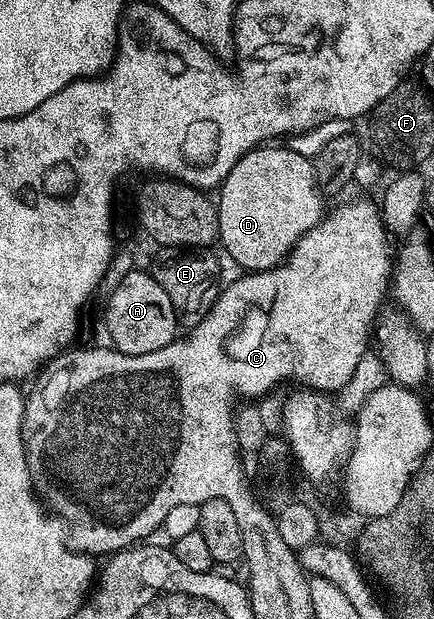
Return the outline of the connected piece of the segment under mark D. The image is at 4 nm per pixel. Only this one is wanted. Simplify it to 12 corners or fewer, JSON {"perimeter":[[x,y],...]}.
{"perimeter":[[249,150],[219,187],[219,242],[272,270],[323,216],[308,155]]}

